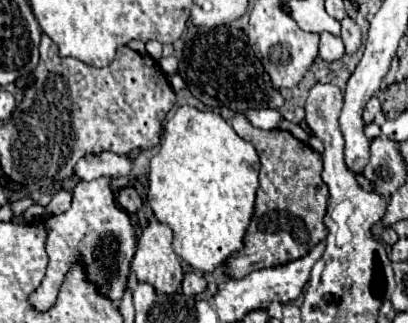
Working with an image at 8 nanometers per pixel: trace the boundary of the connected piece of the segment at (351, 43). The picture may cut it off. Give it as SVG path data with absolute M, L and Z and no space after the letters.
M344 17L340 21L340 25L342 25L340 37L342 37L344 45L346 45L346 53L358 51L360 45L362 45L362 37L360 37L360 27L356 25L356 21L352 17Z

